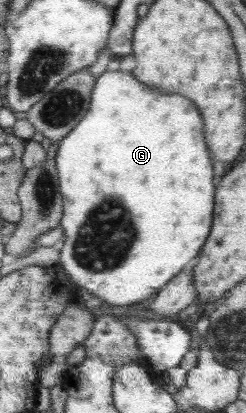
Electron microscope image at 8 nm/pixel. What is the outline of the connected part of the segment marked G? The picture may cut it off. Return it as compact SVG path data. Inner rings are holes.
M105 70L98 78L91 91L89 109L83 119L59 143L57 156L54 159L58 172L59 191L63 199L63 216L60 226L65 233L64 241L60 244L60 265L69 280L77 287L87 290L97 296L106 305L135 305L161 290L173 277L176 277L191 259L198 257L199 251L205 244L213 223L215 187L213 186L213 161L209 158L203 138L203 119L199 117L197 107L189 103L189 99L181 99L179 95L161 95L149 91L141 83L133 79L127 71Z

